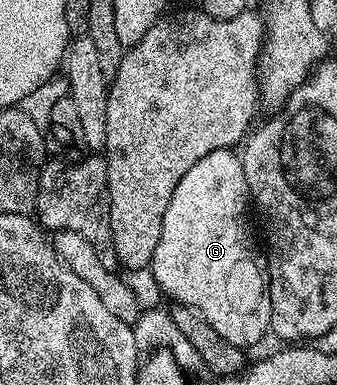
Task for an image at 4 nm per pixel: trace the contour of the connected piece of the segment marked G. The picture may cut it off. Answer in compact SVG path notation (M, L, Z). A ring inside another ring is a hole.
M233 149L208 152L208 156L204 156L204 160L196 160L196 164L188 168L188 173L182 177L180 184L176 184L176 192L172 192L172 204L168 204L168 212L164 212L164 228L160 228L160 244L156 244L156 256L152 263L154 278L158 281L159 288L168 297L174 298L170 300L180 306L196 308L196 312L200 312L200 316L204 316L204 320L208 320L208 324L212 324L212 328L220 332L224 340L228 340L228 344L236 344L243 348L256 345L270 330L270 276L264 265L263 251L260 246L258 251L258 246L254 243L254 234L250 231L250 218L246 215L246 209L249 211L251 206L250 189L248 180L244 180L241 157Z

